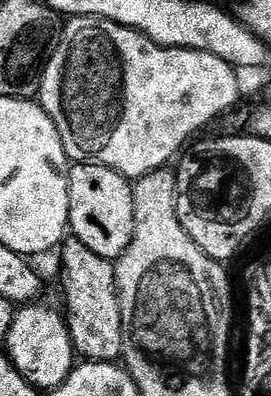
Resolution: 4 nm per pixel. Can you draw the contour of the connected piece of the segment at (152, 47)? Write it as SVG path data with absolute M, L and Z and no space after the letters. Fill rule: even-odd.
M74 16L71 22L64 25L55 47L41 74L41 87L39 89L39 103L45 112L55 122L55 130L59 130L59 138L63 142L63 150L69 156L73 164L98 164L115 170L126 180L132 182L141 176L146 176L151 170L166 167L169 159L186 147L185 139L192 132L205 128L216 116L224 114L225 110L237 100L237 76L233 65L228 64L223 58L219 58L210 52L196 52L190 48L165 48L162 44L155 43L134 28L128 28L122 24L116 24L110 20L101 20L97 16Z

